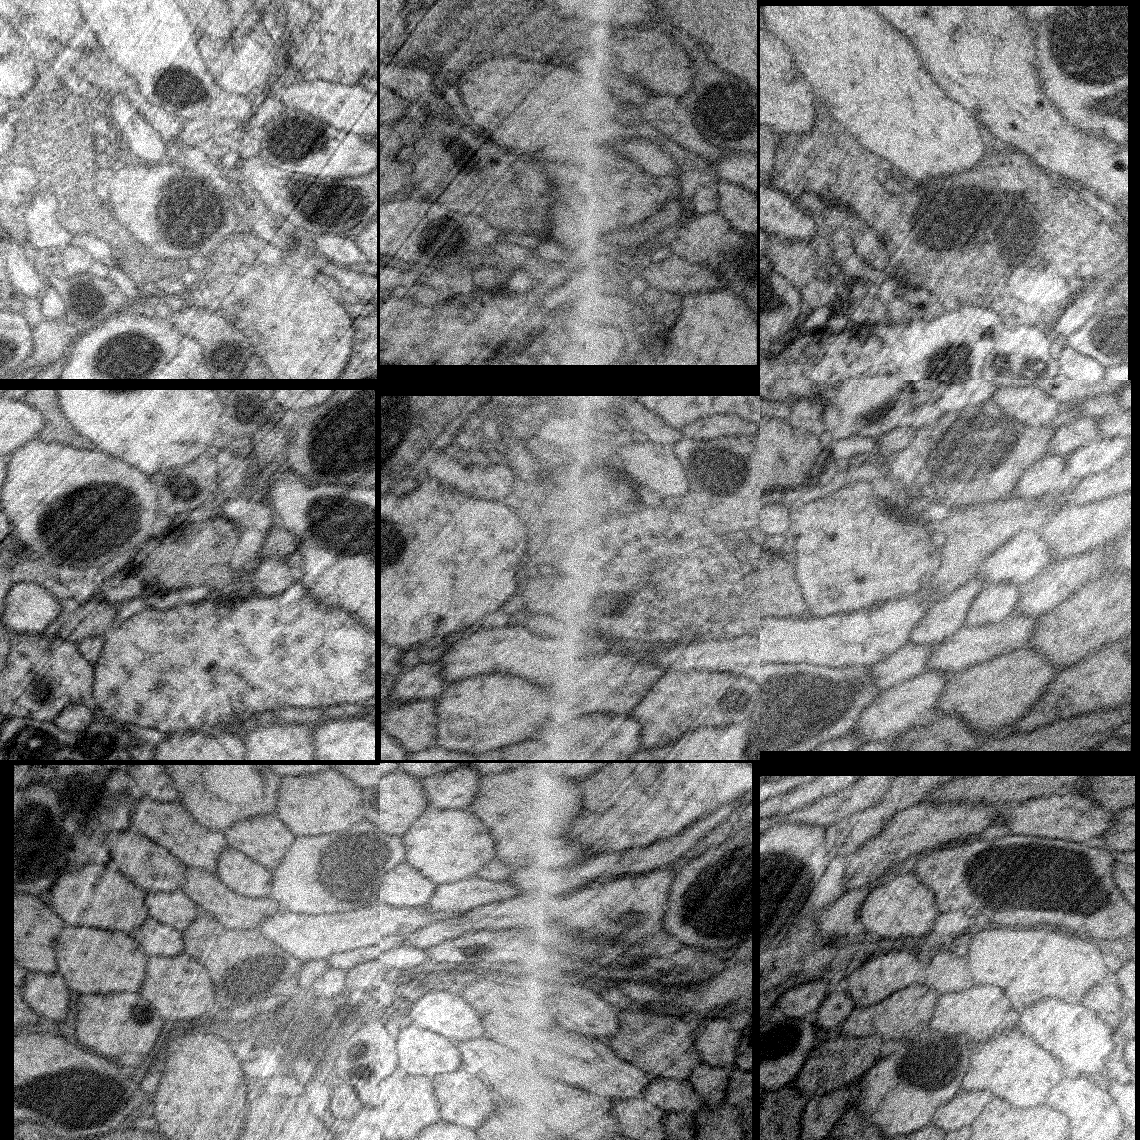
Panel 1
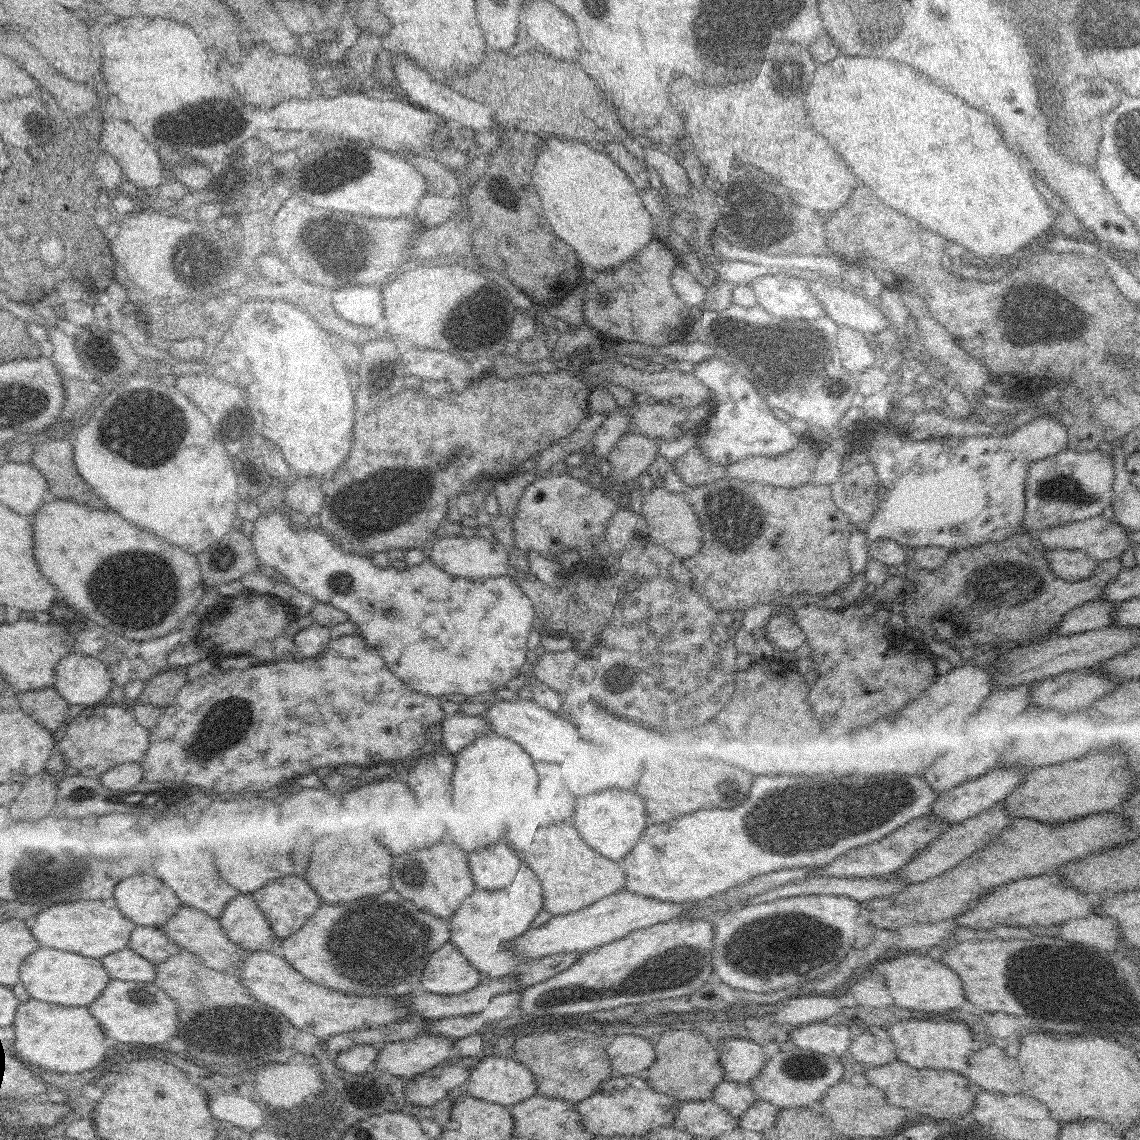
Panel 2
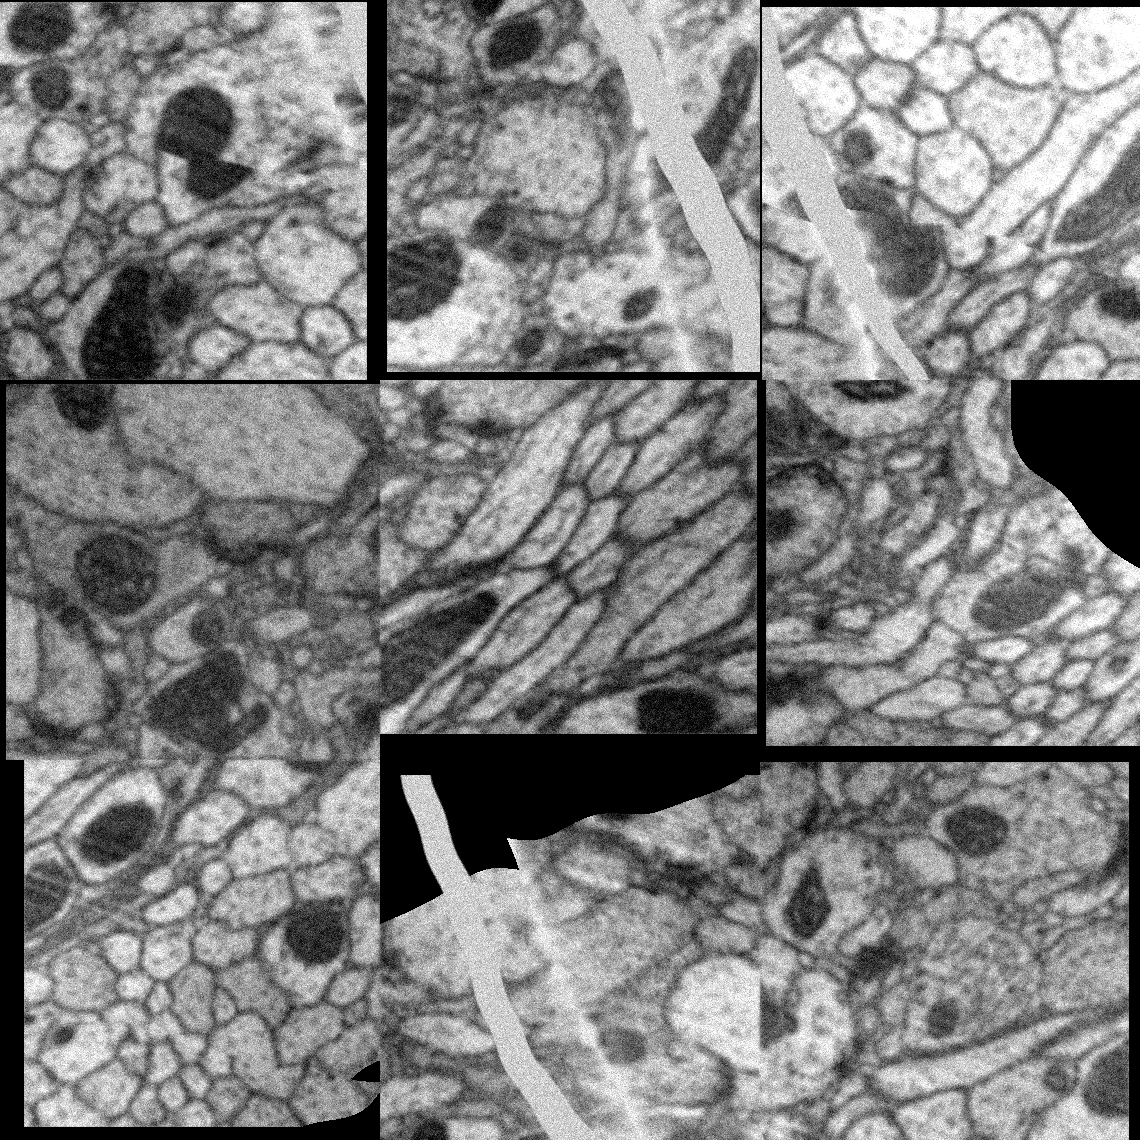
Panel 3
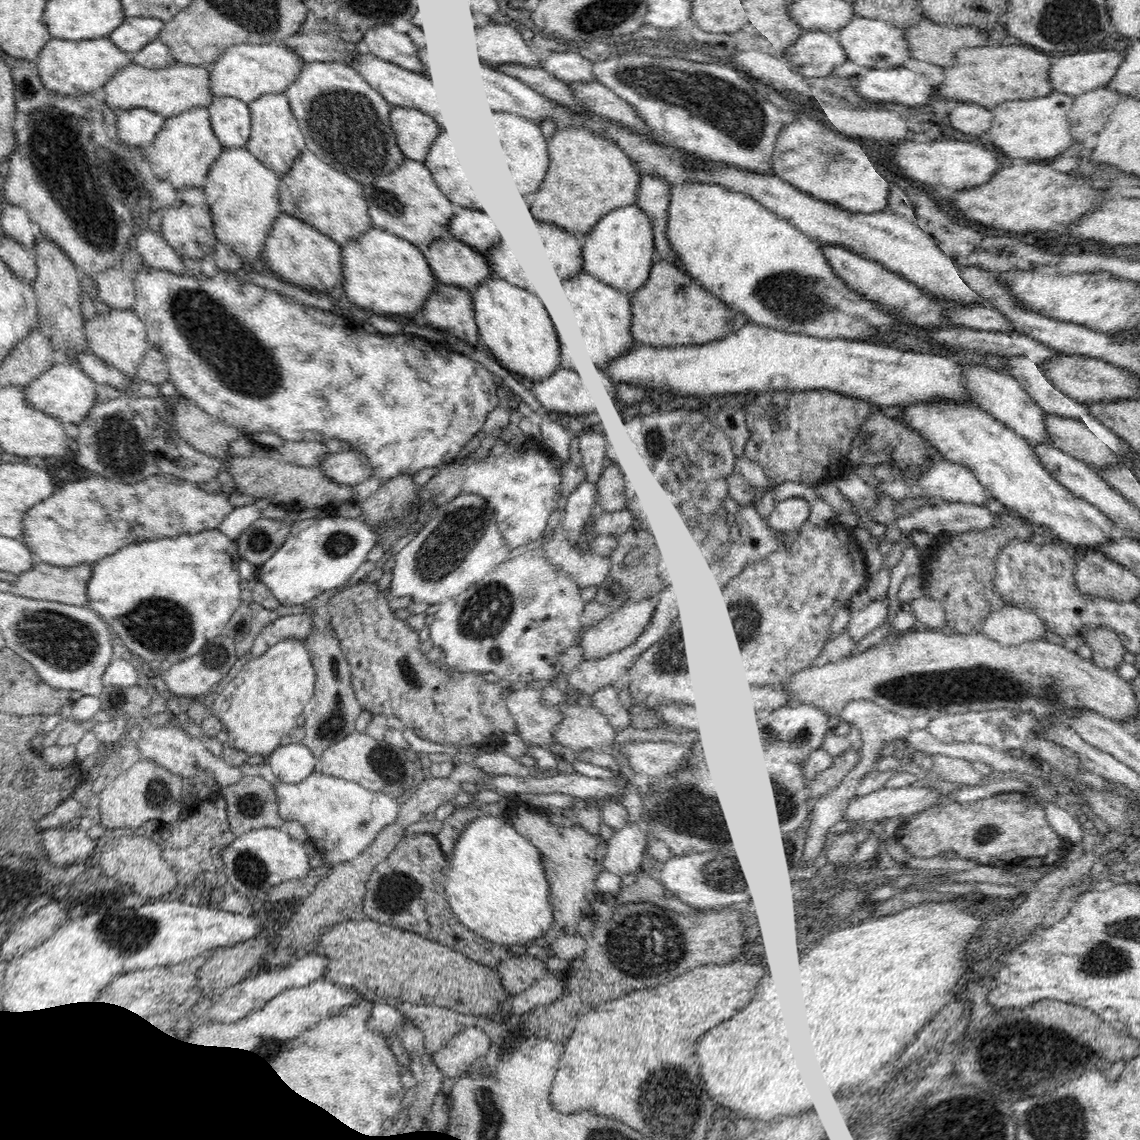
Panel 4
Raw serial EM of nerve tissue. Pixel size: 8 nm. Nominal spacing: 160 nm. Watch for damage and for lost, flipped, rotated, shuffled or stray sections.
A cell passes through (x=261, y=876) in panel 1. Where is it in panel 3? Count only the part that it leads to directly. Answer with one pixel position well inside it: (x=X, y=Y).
(x=326, y=331)

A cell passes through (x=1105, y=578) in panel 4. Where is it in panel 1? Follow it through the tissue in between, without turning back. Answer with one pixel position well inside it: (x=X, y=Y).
(x=1028, y=404)

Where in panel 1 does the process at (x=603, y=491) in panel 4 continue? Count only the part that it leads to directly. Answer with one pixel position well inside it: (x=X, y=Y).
(x=551, y=595)

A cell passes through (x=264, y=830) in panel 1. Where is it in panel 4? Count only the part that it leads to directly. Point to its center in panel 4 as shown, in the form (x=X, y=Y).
(x=276, y=130)

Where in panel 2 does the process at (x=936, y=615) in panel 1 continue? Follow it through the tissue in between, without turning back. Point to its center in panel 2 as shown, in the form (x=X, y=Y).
(x=1002, y=706)

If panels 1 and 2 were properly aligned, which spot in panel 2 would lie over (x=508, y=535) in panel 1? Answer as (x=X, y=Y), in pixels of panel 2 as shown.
(x=511, y=608)

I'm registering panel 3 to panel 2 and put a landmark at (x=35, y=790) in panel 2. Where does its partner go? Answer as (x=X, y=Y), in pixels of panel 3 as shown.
(x=79, y=271)

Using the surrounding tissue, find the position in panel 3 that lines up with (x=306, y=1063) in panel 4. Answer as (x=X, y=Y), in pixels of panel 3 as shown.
(x=420, y=936)

